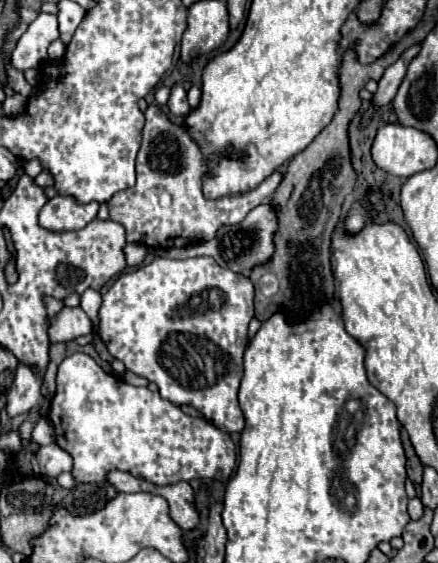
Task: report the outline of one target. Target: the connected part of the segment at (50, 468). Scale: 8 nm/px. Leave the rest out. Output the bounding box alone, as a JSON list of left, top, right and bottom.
[35,443,73,477]

